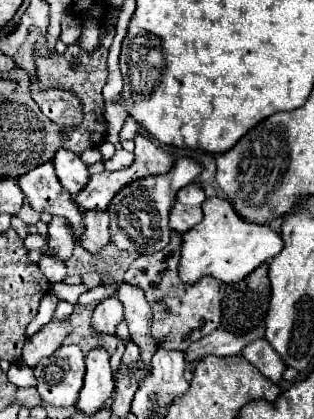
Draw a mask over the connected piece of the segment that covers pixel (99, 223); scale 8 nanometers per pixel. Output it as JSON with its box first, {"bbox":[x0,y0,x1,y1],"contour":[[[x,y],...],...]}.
{"bbox":[81,210,111,254],"contour":[[[87,210],[83,214],[85,218],[85,234],[81,238],[81,246],[89,250],[91,254],[101,252],[103,246],[111,242],[109,238],[109,214],[107,212],[95,212]]]}

